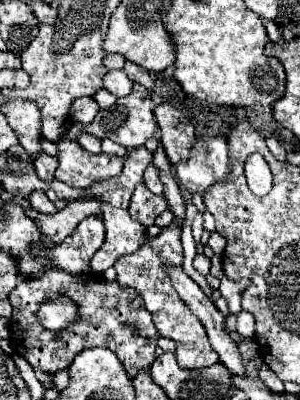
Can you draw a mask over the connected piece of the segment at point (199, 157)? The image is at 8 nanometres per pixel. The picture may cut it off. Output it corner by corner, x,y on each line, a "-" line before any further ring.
202,137
192,145
186,161
174,165
178,181
190,193
204,193
212,183
228,177
228,147
226,137

